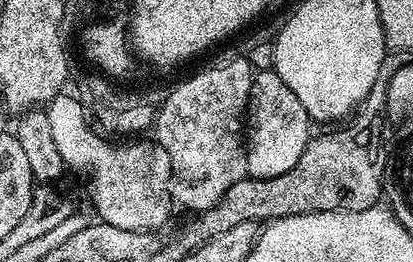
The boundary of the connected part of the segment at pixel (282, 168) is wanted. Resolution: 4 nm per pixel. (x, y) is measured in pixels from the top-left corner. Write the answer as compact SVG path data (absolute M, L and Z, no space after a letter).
M273 69L263 70L253 79L253 95L248 105L248 141L245 143L247 175L251 178L284 176L296 160L304 156L304 148L312 137L312 120L304 112L304 104L296 100L296 92L280 80Z

